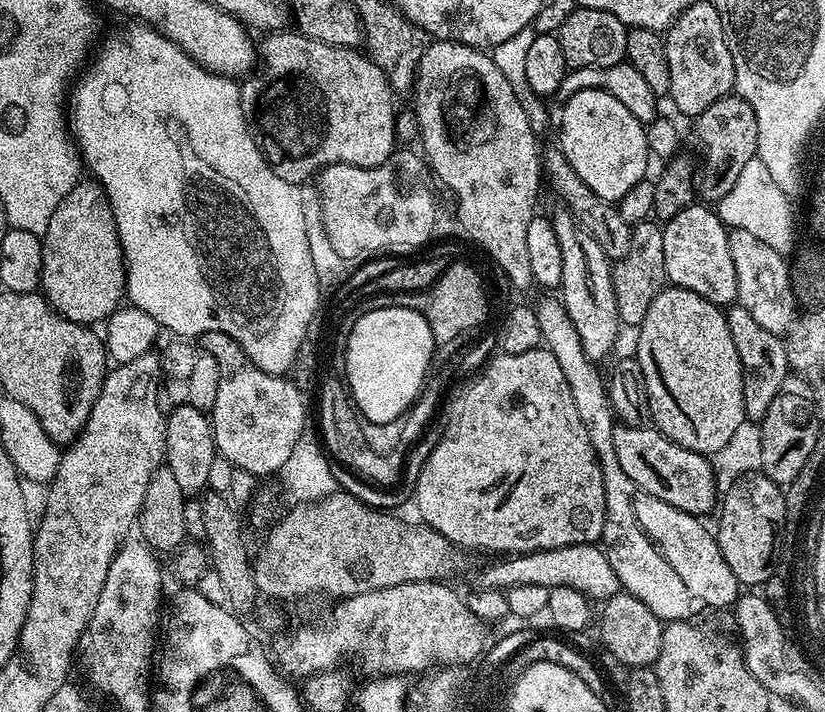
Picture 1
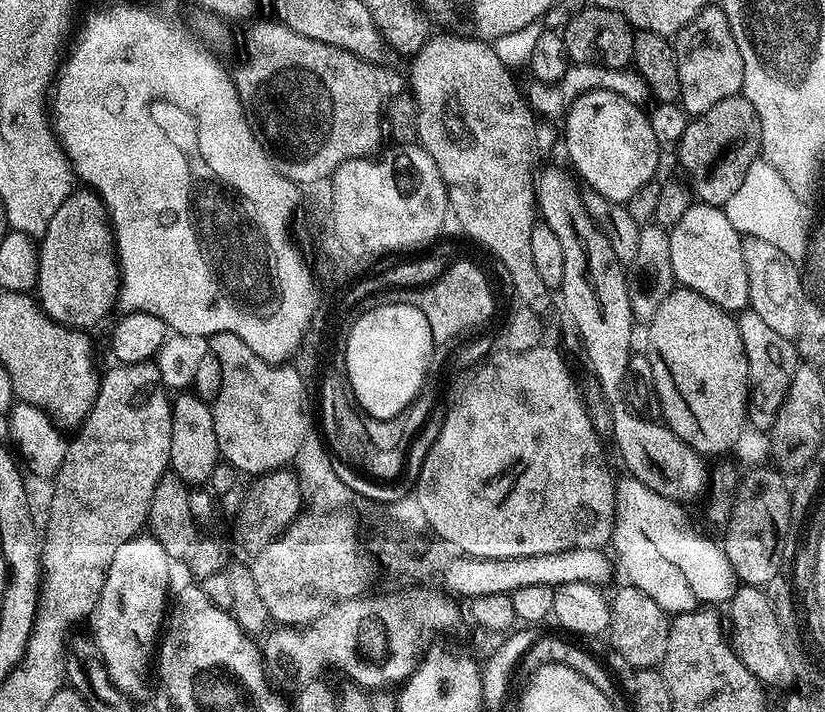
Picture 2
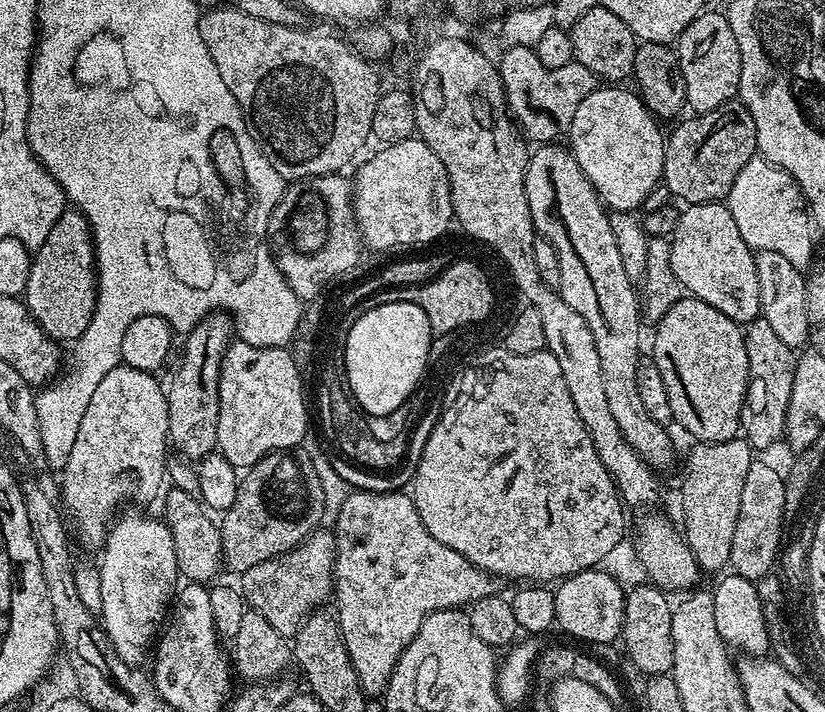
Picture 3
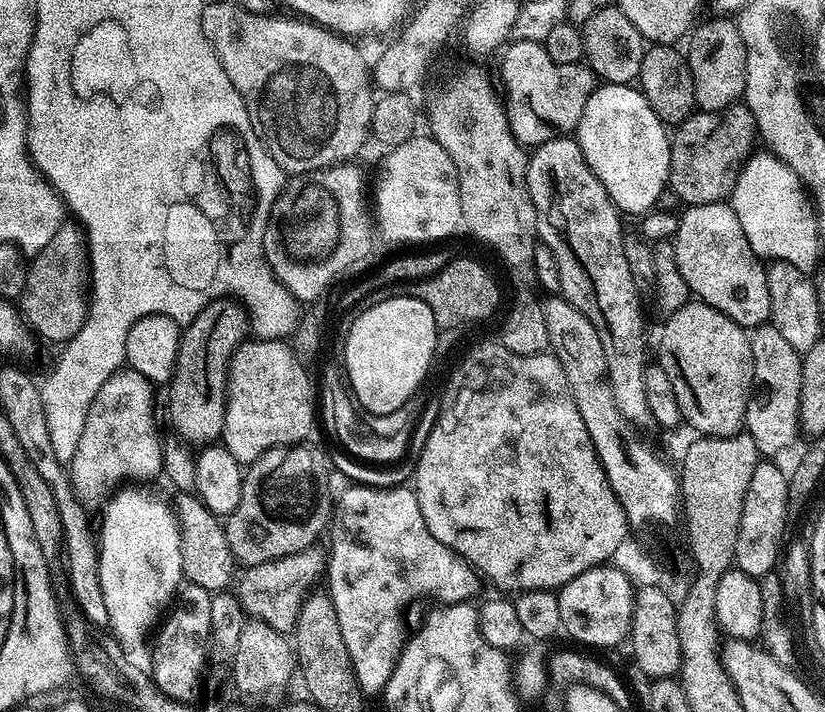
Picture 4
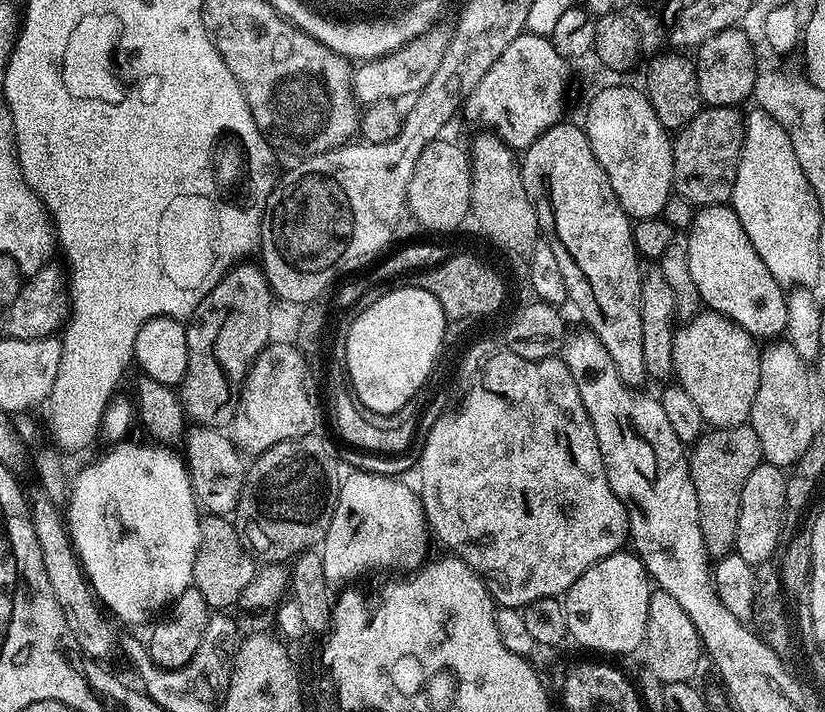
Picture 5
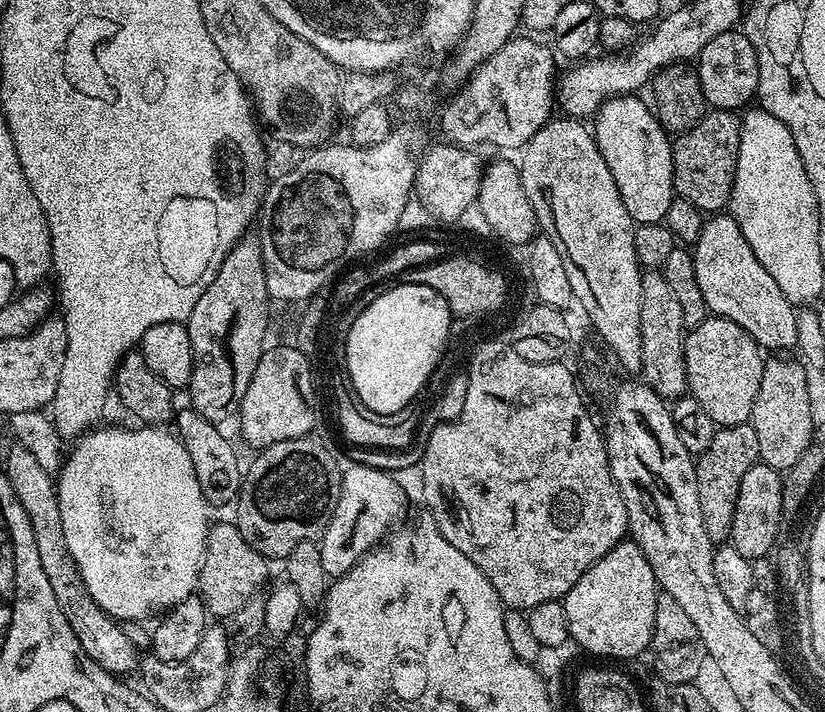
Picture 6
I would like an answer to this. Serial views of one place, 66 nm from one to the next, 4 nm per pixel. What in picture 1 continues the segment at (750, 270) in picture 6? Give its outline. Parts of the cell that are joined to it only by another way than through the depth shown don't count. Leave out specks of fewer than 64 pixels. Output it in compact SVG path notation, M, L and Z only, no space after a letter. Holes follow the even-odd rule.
M694 202L663 225L664 269L675 287L694 290L694 294L712 304L728 306L737 299L738 290L738 274L734 274L734 258L730 256L729 229L713 209L711 212L703 206L708 207Z

